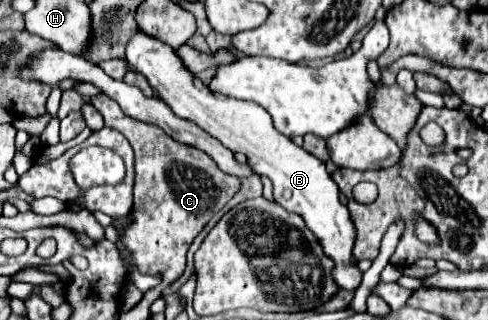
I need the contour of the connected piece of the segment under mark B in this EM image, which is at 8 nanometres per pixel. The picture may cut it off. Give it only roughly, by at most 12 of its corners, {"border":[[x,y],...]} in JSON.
{"border":[[136,29],[128,63],[156,97],[266,175],[334,261],[362,283],[356,227],[324,163],[266,109],[214,93],[170,45]]}

